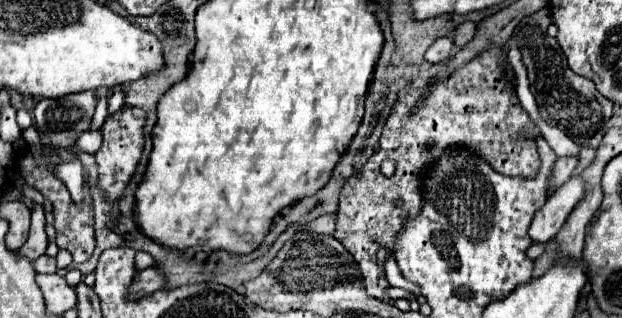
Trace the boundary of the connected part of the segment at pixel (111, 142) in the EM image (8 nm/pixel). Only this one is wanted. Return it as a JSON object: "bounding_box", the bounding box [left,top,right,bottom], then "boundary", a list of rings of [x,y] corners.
{"bounding_box":[96,108,146,202],"boundary":[[[120,108],[114,114],[108,114],[100,132],[102,132],[102,148],[96,152],[98,164],[98,188],[106,196],[108,202],[118,202],[132,180],[136,166],[142,156],[144,148],[144,126],[146,126],[146,112],[142,108]]]}

